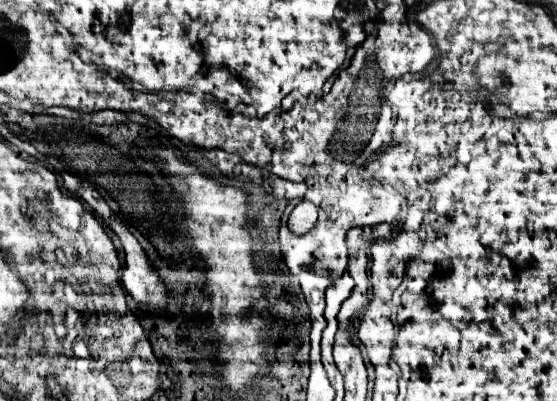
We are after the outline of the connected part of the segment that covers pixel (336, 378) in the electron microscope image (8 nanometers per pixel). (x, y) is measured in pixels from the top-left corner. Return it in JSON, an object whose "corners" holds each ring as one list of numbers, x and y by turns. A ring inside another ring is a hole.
{"corners":[[344,272,325,293,326,307,324,318,326,318,327,326,324,334,322,334,322,364,324,364,332,384,344,384,342,374,338,372,336,364,332,362,332,342,334,342,334,337,338,330,338,310,340,310,342,302,350,296,352,288,354,288,354,280,348,272]]}

